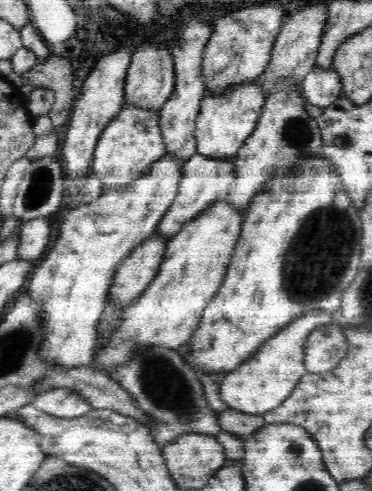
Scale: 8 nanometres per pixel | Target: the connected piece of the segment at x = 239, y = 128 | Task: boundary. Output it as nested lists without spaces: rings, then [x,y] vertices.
[[[261,78],[237,83],[234,87],[220,88],[203,97],[197,115],[194,132],[197,148],[202,155],[214,156],[216,159],[227,159],[238,153],[239,147],[255,130],[264,106],[265,91],[261,87]]]

